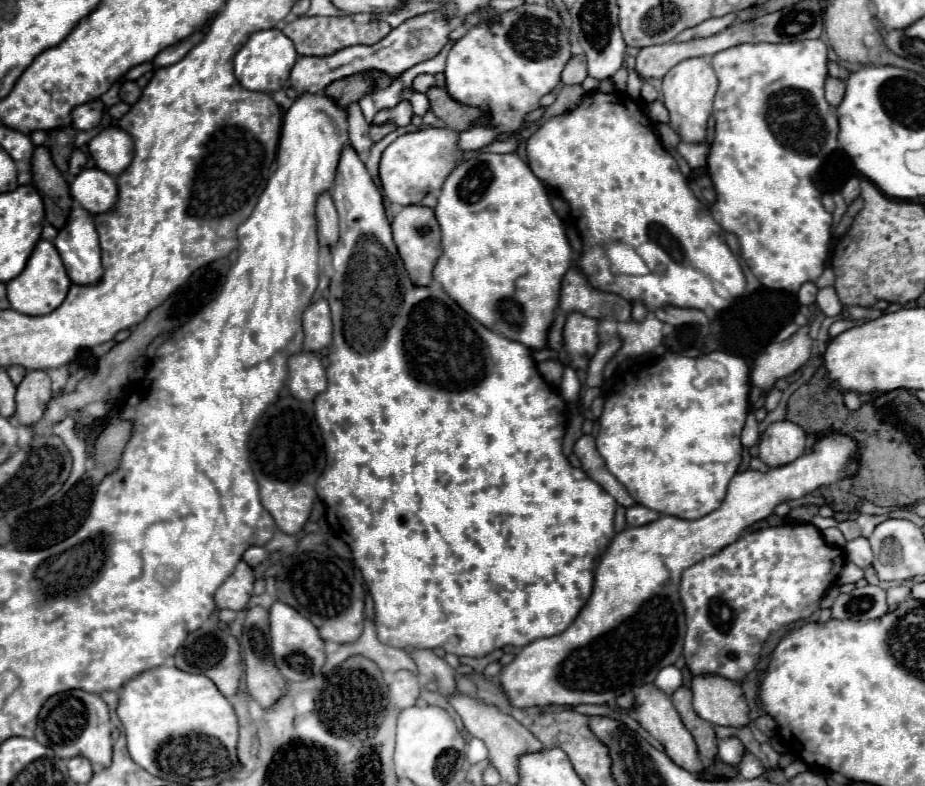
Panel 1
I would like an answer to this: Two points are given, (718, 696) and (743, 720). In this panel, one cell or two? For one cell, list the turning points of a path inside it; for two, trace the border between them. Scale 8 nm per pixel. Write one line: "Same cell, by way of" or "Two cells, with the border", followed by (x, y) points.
Same cell, by way of (727, 707)

